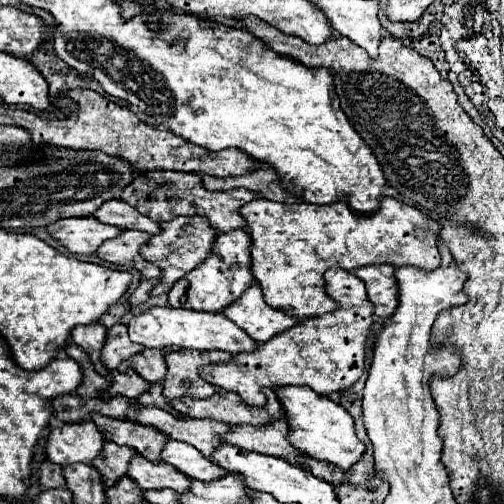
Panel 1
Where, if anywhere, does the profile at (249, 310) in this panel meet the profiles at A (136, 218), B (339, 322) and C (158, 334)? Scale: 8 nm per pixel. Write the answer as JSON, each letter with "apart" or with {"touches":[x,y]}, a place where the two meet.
{"A":"apart","B":{"touches":[278,334]},"C":{"touches":[240,327]}}

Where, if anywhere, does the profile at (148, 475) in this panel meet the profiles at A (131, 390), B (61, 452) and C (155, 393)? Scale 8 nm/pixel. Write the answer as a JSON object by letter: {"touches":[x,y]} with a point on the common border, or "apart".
{"A":"apart","B":"apart","C":"apart"}

